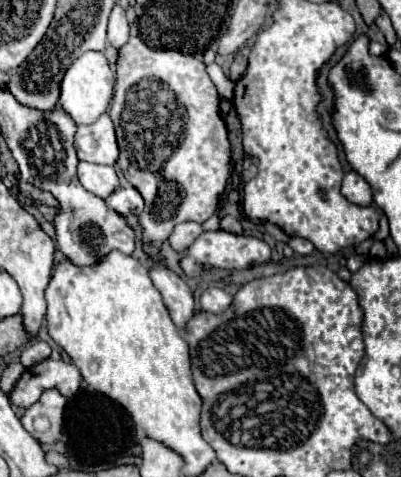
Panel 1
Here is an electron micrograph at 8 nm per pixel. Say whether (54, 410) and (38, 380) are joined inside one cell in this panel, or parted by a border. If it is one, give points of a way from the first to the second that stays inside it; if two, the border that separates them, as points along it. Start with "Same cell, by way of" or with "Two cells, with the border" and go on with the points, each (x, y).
Two cells, with the border (22, 411), (31, 407), (40, 399), (44, 391), (49, 391), (50, 389), (57, 389), (68, 401)

